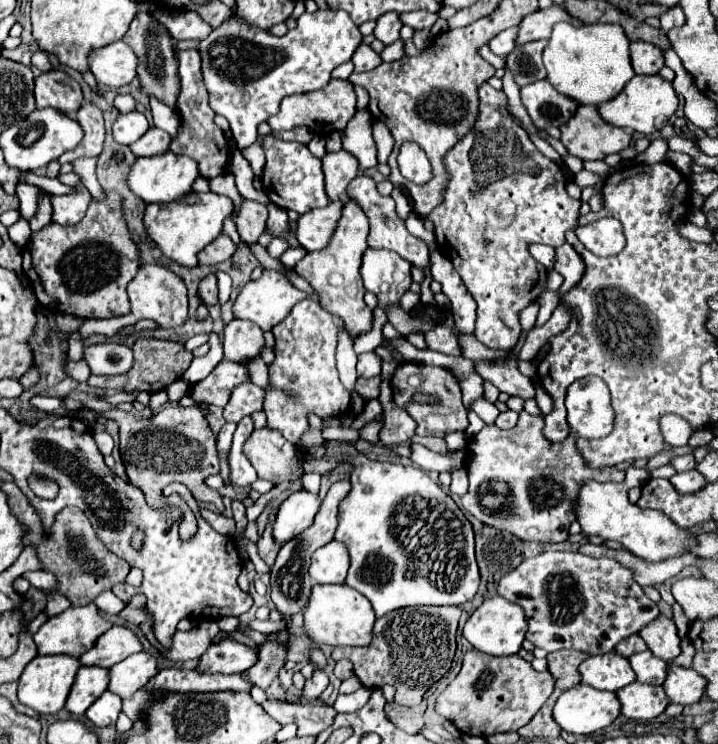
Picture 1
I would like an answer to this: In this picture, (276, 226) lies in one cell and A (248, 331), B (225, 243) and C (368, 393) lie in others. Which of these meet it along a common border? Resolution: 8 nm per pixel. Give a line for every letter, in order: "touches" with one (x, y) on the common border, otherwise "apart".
A: apart
B: apart
C: apart

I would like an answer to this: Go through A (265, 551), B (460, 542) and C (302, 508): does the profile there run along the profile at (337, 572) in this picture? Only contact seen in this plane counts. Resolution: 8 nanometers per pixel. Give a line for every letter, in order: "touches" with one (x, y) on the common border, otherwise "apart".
A: apart
B: touches (347, 553)
C: apart

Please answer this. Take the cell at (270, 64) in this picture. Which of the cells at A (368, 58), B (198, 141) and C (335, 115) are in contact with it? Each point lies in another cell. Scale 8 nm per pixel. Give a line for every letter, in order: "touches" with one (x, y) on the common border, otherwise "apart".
A: touches (354, 52)
B: touches (203, 83)
C: touches (297, 94)

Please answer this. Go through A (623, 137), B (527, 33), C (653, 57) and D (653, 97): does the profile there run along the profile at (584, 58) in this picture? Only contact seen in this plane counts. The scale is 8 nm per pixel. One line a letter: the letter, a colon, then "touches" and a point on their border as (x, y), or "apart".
A: touches (588, 104)
B: touches (562, 21)
C: touches (629, 59)
D: touches (619, 92)

